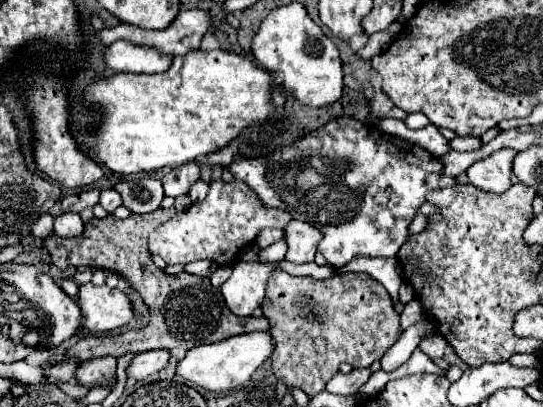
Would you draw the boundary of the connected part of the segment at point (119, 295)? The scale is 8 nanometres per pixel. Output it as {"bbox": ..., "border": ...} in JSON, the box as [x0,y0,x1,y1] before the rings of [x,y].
{"bbox":[78,285,134,335],"border":[[[82,285],[78,293],[78,305],[84,313],[84,327],[94,335],[112,333],[128,325],[134,317],[128,295],[118,289],[110,289],[108,285]]]}

